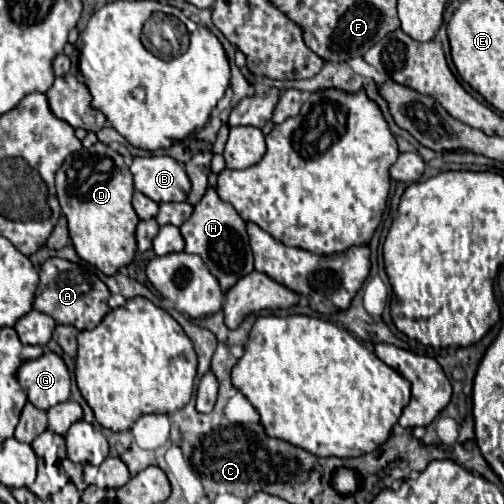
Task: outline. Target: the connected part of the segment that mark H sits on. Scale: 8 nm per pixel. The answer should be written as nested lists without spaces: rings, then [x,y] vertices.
[[[213,188],[205,192],[205,198],[195,206],[191,218],[181,226],[181,234],[185,238],[185,252],[199,254],[211,274],[219,280],[221,290],[229,290],[243,274],[253,272],[253,254],[249,246],[249,236],[245,230],[245,222],[235,212],[231,204],[225,204]]]

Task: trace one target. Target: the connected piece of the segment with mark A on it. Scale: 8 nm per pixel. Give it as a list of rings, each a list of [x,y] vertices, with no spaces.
[[[49,258],[39,270],[41,282],[35,292],[33,308],[55,318],[57,324],[69,324],[77,330],[93,330],[109,312],[109,290],[93,270],[85,270],[63,258]]]

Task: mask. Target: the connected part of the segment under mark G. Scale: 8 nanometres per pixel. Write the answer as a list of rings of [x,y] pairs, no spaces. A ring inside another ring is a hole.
[[[45,352],[37,360],[27,360],[17,372],[21,388],[39,410],[49,410],[69,398],[71,376],[65,362],[55,352]]]

